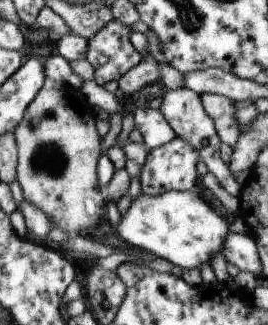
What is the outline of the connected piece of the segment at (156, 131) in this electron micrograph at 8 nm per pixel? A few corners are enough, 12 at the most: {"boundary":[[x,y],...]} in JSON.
{"boundary":[[160,108],[133,110],[147,148],[175,139]]}

